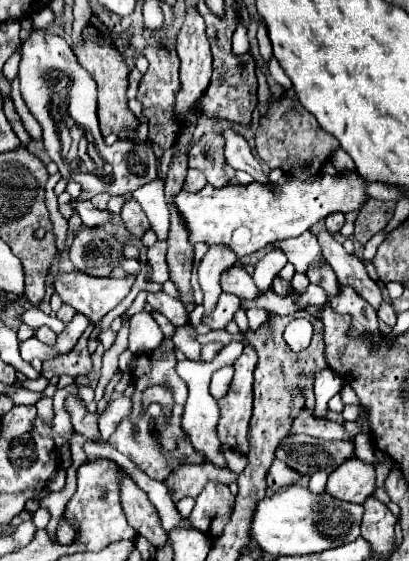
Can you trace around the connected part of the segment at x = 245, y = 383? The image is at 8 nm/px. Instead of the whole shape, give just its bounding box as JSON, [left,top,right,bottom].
[218,348,258,454]

